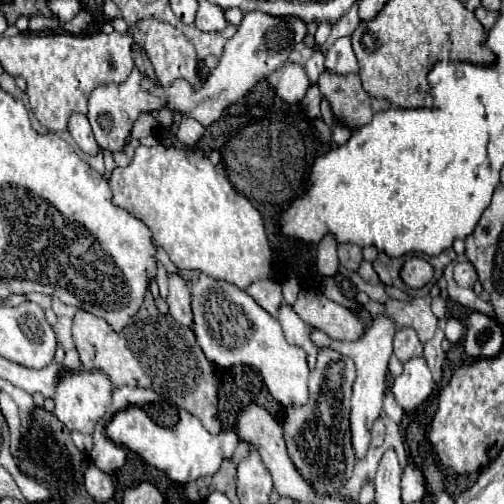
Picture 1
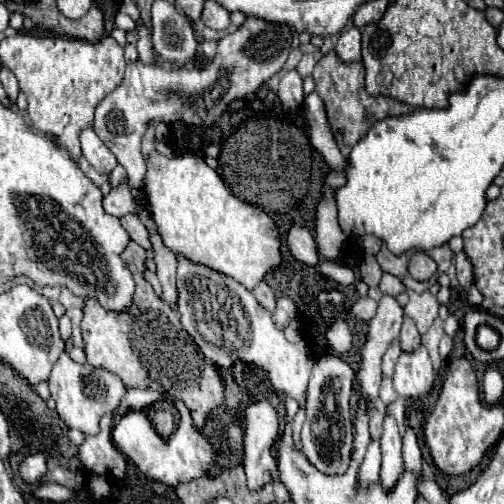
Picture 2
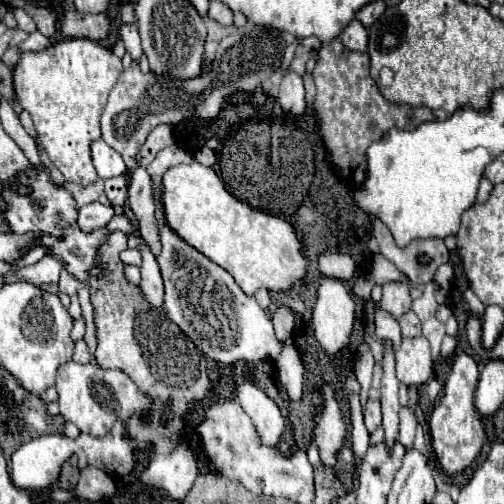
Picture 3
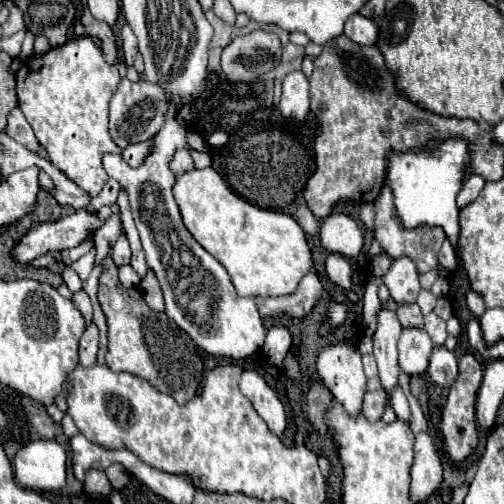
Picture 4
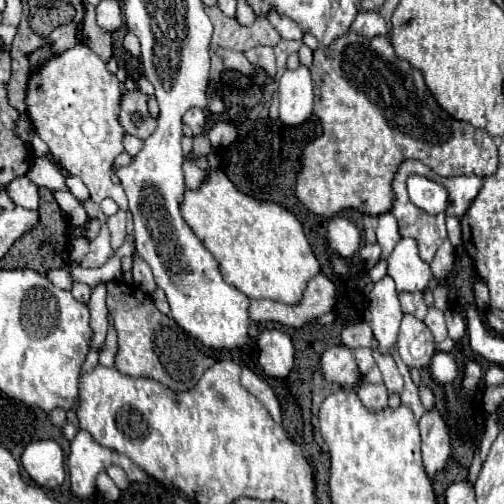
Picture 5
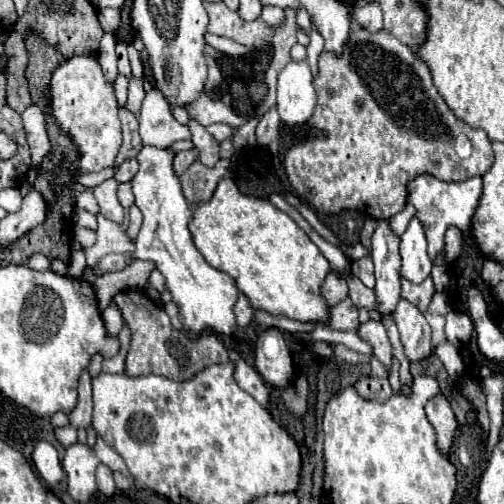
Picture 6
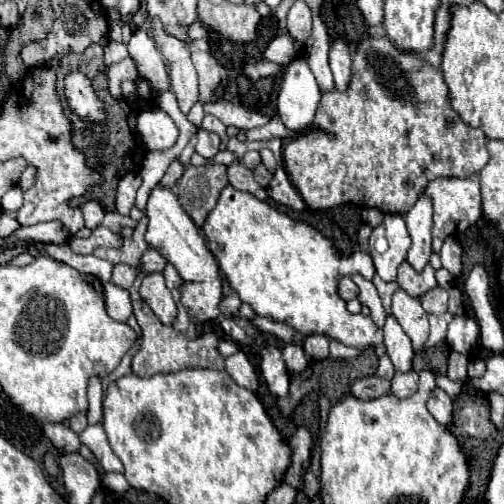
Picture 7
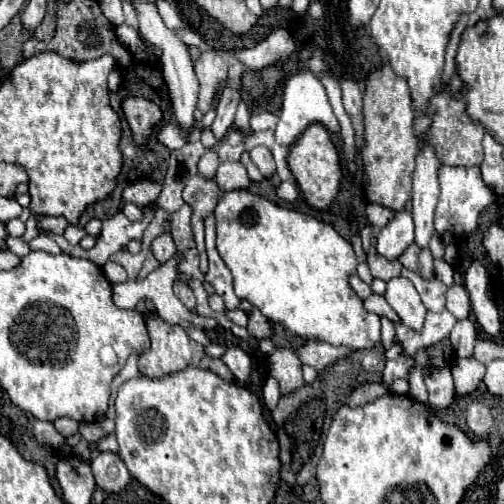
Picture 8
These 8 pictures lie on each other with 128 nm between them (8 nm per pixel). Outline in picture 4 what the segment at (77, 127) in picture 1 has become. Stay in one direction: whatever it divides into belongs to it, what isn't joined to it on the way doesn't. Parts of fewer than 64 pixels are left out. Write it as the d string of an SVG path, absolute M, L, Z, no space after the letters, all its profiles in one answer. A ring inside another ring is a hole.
M168 102L164 126L156 136L152 136L152 152L138 168L128 166L120 154L104 156L102 164L106 174L116 178L128 192L132 216L146 254L146 264L156 274L164 292L166 316L174 320L208 354L246 358L262 348L266 328L258 314L256 300L240 298L236 294L226 268L194 240L182 222L180 208L172 196L176 174L168 166L174 152L186 146L186 130L176 122L176 110L176 104Z

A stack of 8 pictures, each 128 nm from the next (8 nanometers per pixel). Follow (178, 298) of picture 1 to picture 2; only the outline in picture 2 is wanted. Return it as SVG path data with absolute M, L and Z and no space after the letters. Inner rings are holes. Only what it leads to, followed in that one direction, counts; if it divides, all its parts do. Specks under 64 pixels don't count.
M246 18L246 22L234 34L224 36L220 42L226 44L218 44L214 60L202 70L168 66L162 68L158 64L144 66L142 62L128 64L120 86L114 88L96 108L94 132L114 152L118 162L128 172L128 186L138 202L136 216L142 220L150 234L156 274L162 284L162 300L172 308L176 308L176 256L170 248L164 246L158 226L152 220L150 210L144 206L148 196L144 192L146 160L140 152L142 138L152 122L156 126L160 122L170 124L180 120L192 126L210 126L232 100L254 94L270 76L282 70L292 44L292 28L284 24L270 24L260 18Z

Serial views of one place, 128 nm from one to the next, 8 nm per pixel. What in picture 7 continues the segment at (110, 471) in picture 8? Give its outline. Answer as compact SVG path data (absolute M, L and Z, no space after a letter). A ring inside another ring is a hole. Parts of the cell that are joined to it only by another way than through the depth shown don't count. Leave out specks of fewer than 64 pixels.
M104 472L100 480L102 480L102 486L112 492L126 492L130 488L130 484L126 482L126 478L120 472Z

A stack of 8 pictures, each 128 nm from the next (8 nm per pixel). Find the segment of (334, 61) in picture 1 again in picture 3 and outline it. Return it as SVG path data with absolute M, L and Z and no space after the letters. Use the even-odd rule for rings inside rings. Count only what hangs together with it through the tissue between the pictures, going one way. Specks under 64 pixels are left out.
M352 20L340 34L340 40L346 48L364 52L368 48L368 30L358 20Z

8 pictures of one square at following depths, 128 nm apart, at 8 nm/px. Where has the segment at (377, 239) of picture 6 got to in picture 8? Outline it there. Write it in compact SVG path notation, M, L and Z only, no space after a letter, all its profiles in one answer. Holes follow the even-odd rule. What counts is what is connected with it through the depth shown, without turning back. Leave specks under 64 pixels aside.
M400 210L400 212L396 212L394 220L388 226L382 228L382 232L378 236L378 242L376 242L376 250L378 250L378 254L394 260L412 242L414 242L412 212Z

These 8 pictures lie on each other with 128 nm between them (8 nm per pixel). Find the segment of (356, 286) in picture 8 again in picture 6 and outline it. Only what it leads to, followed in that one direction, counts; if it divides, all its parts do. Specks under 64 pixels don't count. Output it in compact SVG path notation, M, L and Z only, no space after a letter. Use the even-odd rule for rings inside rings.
M334 272L328 274L328 278L324 280L322 284L322 296L328 300L330 306L336 306L340 304L346 296L348 296L348 286L346 286L346 280Z

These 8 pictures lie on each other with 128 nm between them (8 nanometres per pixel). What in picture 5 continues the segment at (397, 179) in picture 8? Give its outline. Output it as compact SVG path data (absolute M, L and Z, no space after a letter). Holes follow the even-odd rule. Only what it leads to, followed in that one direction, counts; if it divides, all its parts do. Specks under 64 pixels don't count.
M348 32L336 38L330 46L320 46L314 52L310 72L316 100L314 112L320 118L324 134L310 142L302 152L302 170L296 176L296 196L314 214L332 218L346 208L356 208L358 212L370 216L390 212L394 202L392 180L404 160L420 160L442 178L464 174L484 178L496 172L498 150L490 134L468 122L452 120L452 116L438 106L422 72L408 60L394 54L388 36L366 38L362 34Z

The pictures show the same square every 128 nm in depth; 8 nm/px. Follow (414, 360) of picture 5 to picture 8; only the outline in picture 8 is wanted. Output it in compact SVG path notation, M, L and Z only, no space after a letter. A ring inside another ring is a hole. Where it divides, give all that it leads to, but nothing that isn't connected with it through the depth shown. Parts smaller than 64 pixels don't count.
M396 276L396 278L388 280L384 298L398 312L398 316L400 316L400 320L404 324L408 324L412 330L420 330L422 328L424 316L426 316L426 308L422 304L420 294L416 292L414 284L408 278Z

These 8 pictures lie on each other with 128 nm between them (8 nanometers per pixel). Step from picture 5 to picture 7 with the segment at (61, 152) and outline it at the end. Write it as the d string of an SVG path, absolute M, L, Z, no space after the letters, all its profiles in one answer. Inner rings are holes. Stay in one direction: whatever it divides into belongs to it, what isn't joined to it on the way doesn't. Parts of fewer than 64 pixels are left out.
M72 72L66 76L66 100L82 120L106 120L102 100L94 94L90 80L82 72Z

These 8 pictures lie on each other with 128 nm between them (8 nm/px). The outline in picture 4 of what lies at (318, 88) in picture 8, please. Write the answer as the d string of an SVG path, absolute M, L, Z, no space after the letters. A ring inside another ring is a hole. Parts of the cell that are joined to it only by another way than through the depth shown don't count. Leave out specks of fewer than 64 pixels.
M294 70L286 74L286 78L282 80L282 98L278 108L284 118L304 122L310 110L310 94L308 94L308 78L302 74L302 70Z

